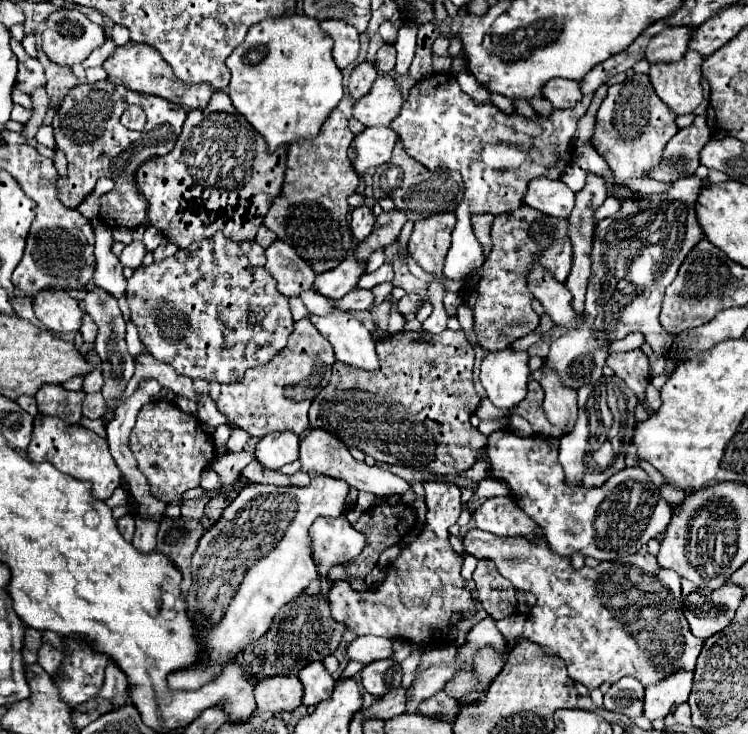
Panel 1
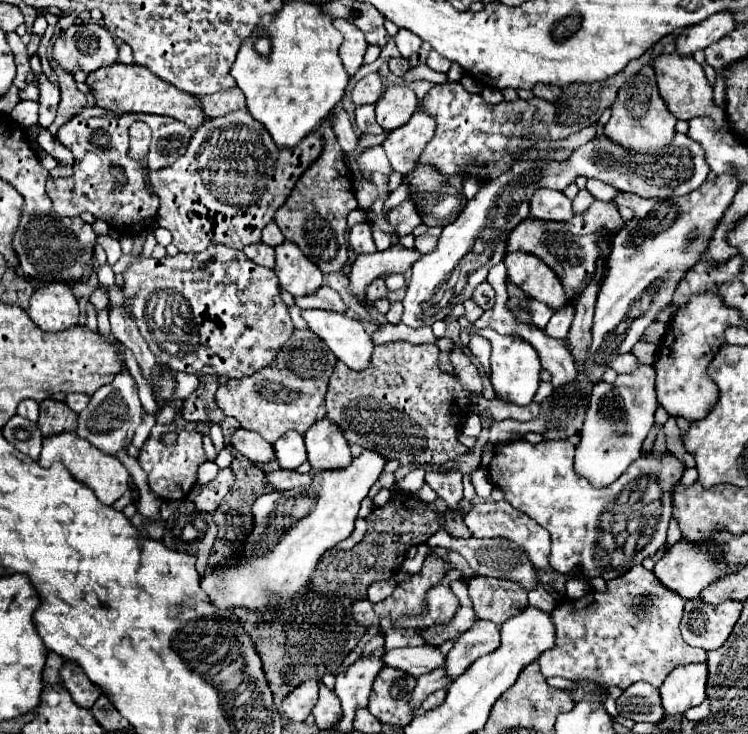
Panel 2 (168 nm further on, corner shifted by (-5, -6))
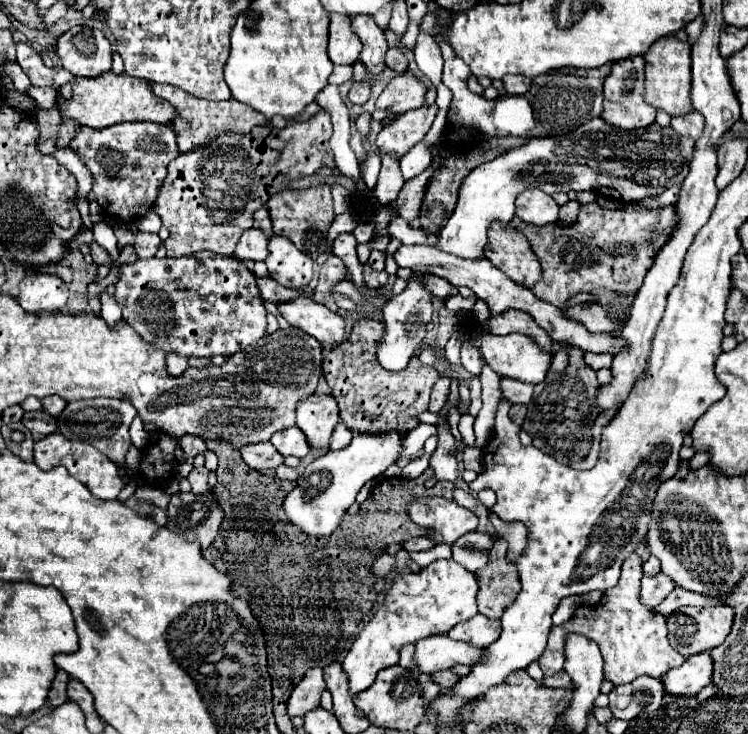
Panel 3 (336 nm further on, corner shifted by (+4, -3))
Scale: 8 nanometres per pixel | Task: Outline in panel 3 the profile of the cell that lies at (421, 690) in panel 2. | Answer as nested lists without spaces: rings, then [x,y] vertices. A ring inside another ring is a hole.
[[[447,669],[447,671],[437,671],[437,673],[433,673],[433,681],[439,683],[441,687],[449,689],[449,687],[453,687],[453,685],[459,681],[459,675],[455,675],[451,669]]]

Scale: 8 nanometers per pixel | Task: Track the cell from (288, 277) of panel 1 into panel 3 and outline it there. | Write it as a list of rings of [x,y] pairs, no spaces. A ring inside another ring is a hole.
[[[273,237],[269,241],[265,265],[269,269],[269,277],[289,289],[309,285],[313,275],[313,259],[297,251],[297,247],[293,247],[285,237]]]

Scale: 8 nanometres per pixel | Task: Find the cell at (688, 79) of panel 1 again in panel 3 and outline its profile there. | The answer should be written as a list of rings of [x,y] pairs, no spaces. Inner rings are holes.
[[[665,37],[655,41],[649,51],[643,55],[645,59],[645,91],[643,97],[655,109],[663,109],[669,115],[687,115],[693,111],[689,99],[689,59],[691,45],[687,41],[679,41],[677,37]]]

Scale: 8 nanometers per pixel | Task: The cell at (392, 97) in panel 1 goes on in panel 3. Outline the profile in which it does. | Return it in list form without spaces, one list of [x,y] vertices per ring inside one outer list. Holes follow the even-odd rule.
[[[405,71],[391,79],[391,83],[385,87],[385,91],[377,99],[377,109],[387,109],[397,115],[417,109],[425,103],[427,85],[421,83],[411,71]]]

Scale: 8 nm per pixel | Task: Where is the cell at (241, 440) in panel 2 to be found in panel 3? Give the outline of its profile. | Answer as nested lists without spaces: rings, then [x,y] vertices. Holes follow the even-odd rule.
[[[255,443],[251,447],[243,447],[241,449],[243,461],[257,471],[265,471],[265,469],[275,469],[283,463],[281,453],[273,447],[273,443]]]

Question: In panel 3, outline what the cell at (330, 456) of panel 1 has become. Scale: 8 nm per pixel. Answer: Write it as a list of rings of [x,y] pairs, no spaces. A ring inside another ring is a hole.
[[[313,393],[297,405],[297,427],[307,435],[311,447],[327,447],[335,425],[339,423],[339,407],[333,395]]]

